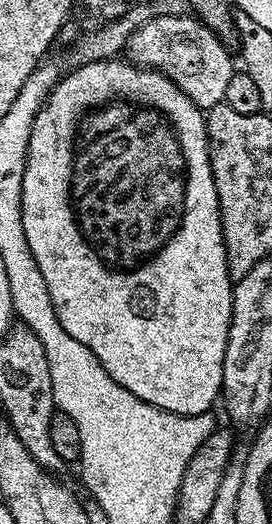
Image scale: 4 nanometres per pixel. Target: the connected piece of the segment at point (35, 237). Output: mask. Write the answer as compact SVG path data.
M126 58L88 62L67 72L34 115L22 179L22 221L24 238L28 238L40 274L44 274L60 326L64 326L76 342L84 342L84 346L96 354L100 366L108 370L112 379L120 382L124 390L132 390L132 394L144 402L176 414L195 416L215 407L213 404L219 399L224 378L224 346L228 346L234 284L228 274L220 206L210 165L210 140L206 137L206 118L203 109L197 108L188 94L180 91L162 72L143 68Z

